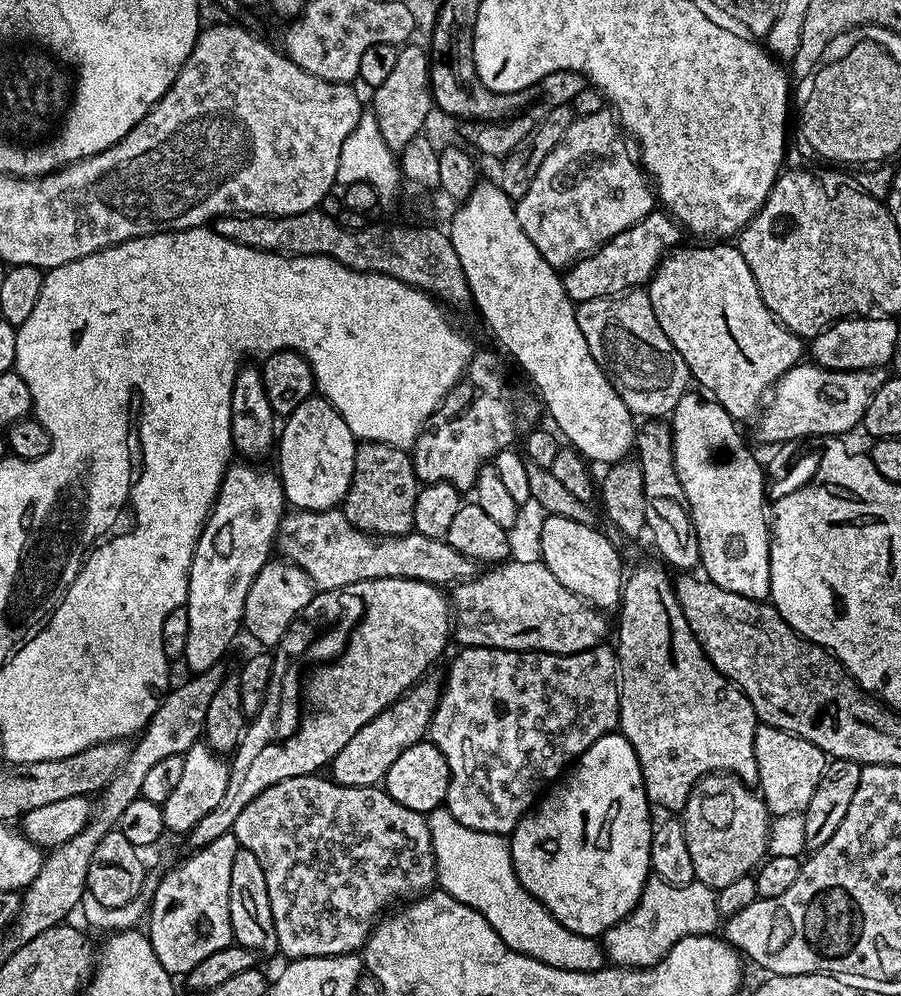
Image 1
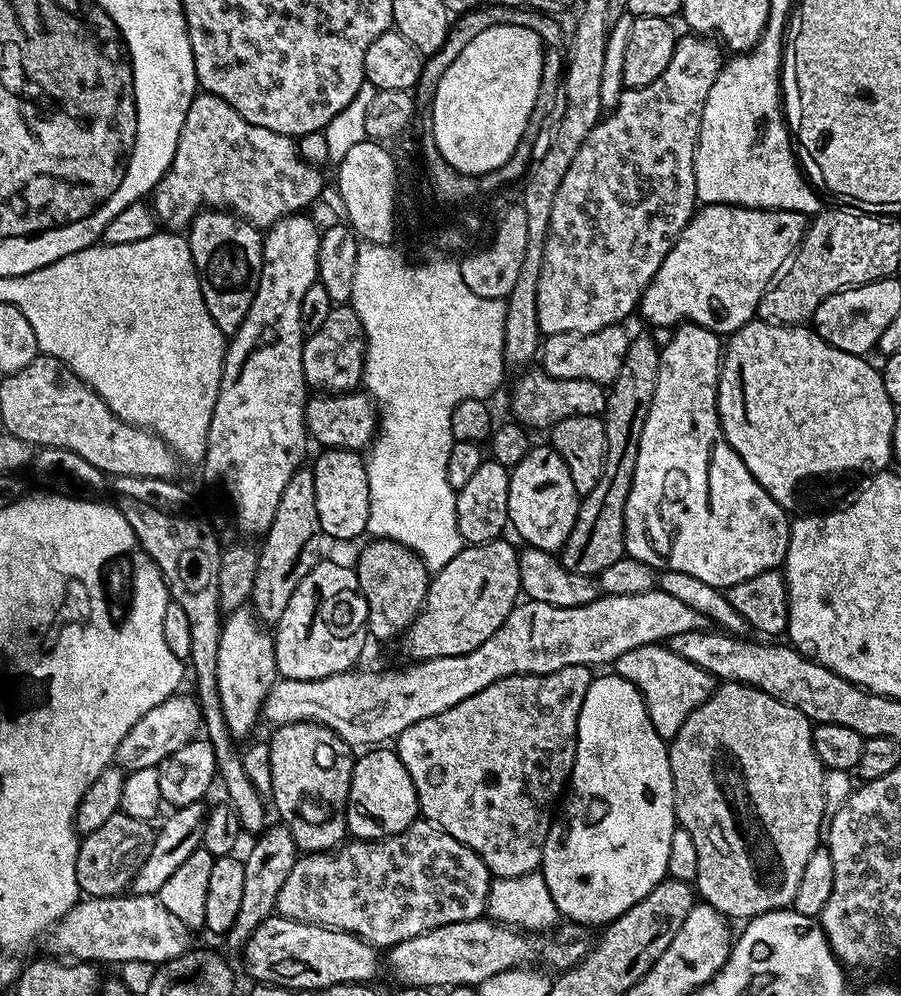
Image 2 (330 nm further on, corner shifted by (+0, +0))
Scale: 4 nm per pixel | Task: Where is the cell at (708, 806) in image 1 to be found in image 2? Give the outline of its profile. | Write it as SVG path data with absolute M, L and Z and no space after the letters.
M721 683L713 687L712 696L698 710L694 710L682 722L682 730L668 744L668 757L672 767L672 781L676 795L676 823L690 834L694 847L698 849L698 874L694 881L695 891L703 903L714 906L722 915L733 921L747 922L754 916L761 916L779 908L787 908L792 903L794 894L798 894L798 882L802 882L802 873L806 870L806 862L810 862L810 854L821 847L822 833L822 778L825 774L824 763L814 754L812 741L813 721L808 719L794 706L766 694L762 690L752 688L748 684Z

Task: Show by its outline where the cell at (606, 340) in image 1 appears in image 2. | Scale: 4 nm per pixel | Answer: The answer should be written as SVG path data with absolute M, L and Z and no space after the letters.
M611 324L602 330L594 330L590 334L577 332L554 334L543 341L538 360L546 374L559 380L582 378L608 386L622 370L629 339L630 332L620 324Z

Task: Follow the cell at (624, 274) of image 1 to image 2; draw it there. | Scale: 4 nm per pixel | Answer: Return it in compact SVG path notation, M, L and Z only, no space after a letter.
M706 204L692 213L688 225L680 231L680 237L672 243L658 274L640 295L638 316L671 329L685 322L708 328L717 334L731 334L746 326L756 316L756 307L764 291L780 275L792 259L810 220L803 212L781 208L743 208L737 204Z

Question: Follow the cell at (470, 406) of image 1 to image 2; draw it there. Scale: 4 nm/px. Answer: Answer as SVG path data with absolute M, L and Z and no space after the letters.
M532 366L521 372L524 373L521 374L520 381L512 388L513 413L511 412L511 415L529 429L551 430L555 424L562 422L562 418L603 417L604 409L608 406L608 394L605 385L582 378L559 380L546 374L543 367L540 366Z

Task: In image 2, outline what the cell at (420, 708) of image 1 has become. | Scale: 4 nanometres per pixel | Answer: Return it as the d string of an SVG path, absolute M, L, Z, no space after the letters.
M276 822L265 827L264 831L255 837L256 845L249 850L244 858L245 889L242 890L241 909L234 920L234 926L226 933L224 940L232 950L243 949L250 934L268 917L275 913L278 893L286 882L298 859L298 849L290 830L283 823Z

